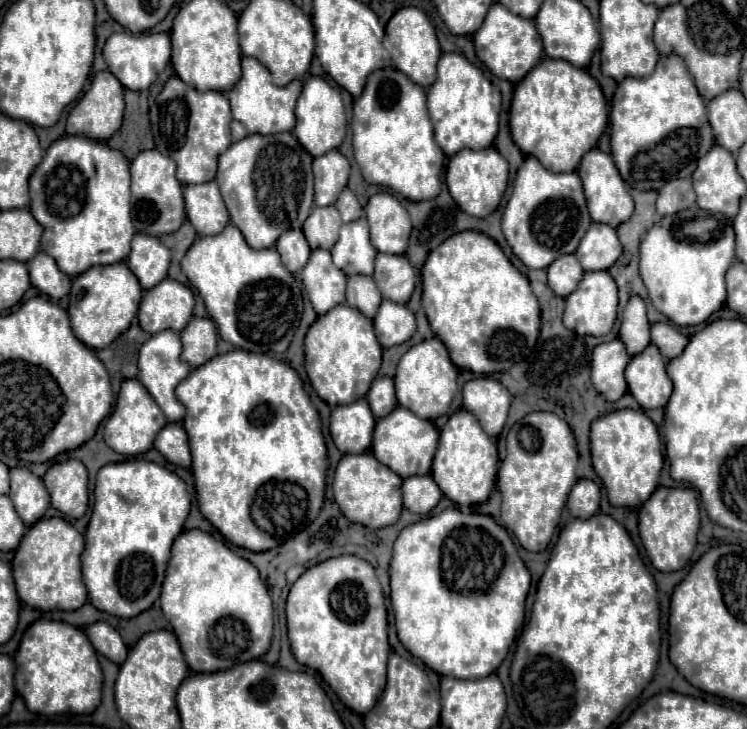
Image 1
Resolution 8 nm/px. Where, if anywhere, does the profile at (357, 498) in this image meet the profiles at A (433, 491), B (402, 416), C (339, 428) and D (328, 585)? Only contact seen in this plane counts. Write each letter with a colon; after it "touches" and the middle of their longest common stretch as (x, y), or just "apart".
A: touches (401, 494)
B: touches (385, 465)
C: touches (356, 453)
D: apart

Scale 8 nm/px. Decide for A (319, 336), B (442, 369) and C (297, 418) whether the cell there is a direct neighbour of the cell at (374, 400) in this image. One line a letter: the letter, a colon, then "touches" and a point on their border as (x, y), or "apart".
A: touches (371, 386)
B: touches (395, 392)
C: apart

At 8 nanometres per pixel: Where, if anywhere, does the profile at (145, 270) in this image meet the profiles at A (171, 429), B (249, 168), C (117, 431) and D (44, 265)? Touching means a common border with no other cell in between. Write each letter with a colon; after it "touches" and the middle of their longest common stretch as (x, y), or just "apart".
A: apart
B: apart
C: apart
D: apart

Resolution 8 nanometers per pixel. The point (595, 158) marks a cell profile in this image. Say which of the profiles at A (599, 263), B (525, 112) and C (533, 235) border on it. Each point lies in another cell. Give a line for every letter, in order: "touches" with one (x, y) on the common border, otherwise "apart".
A: touches (604, 223)
B: touches (583, 157)
C: touches (584, 195)

